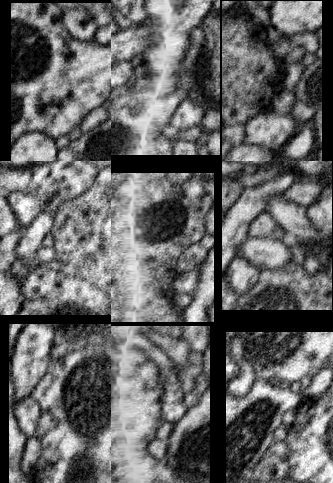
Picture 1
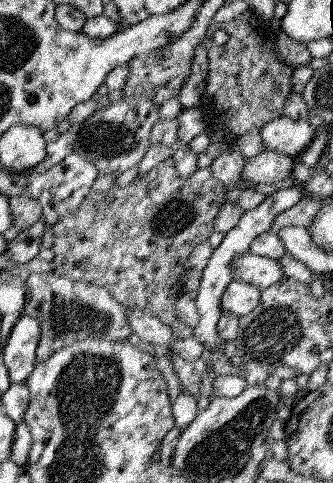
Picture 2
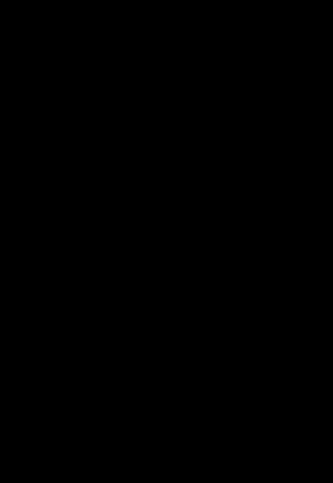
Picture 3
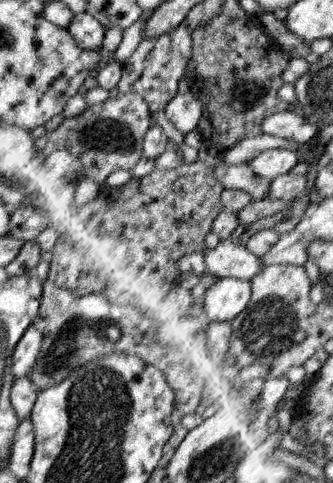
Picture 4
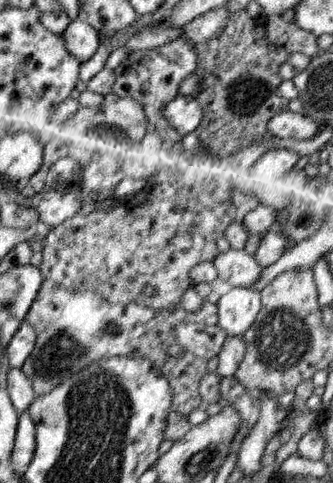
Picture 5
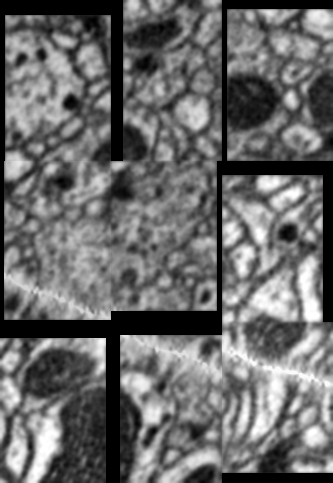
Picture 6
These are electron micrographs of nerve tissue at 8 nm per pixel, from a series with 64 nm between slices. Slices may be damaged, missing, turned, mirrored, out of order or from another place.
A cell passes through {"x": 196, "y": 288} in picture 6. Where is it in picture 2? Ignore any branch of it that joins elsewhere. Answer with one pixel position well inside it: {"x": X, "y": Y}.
{"x": 238, "y": 298}

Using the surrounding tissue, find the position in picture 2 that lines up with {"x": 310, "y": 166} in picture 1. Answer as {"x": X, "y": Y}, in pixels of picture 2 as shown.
{"x": 312, "y": 185}

